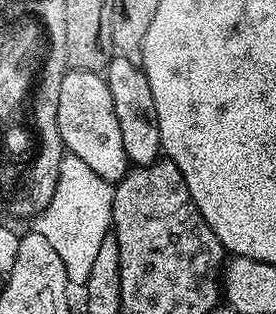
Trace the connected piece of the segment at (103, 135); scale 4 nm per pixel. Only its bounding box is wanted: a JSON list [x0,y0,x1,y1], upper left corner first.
[56,69,130,184]

